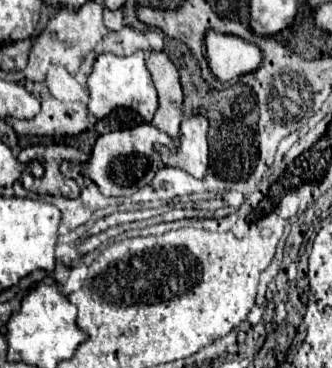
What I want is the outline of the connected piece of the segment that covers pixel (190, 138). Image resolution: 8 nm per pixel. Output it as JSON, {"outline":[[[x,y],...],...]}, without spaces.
{"outline":[[[204,116],[186,118],[180,126],[180,132],[182,136],[176,164],[194,178],[202,179],[209,169],[208,120]]]}

